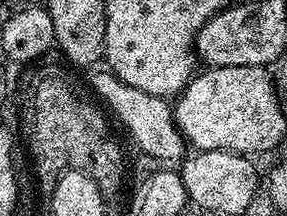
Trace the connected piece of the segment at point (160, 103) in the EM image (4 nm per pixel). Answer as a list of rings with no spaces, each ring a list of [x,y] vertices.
[[[101,68],[94,76],[93,90],[109,105],[108,113],[113,113],[125,125],[126,132],[133,137],[134,144],[143,153],[158,158],[161,161],[158,163],[161,164],[173,164],[173,161],[176,163],[186,157],[185,137],[181,135],[181,130],[173,118],[173,106],[166,99],[151,96],[147,92],[139,92],[139,88],[131,88],[131,84],[123,84],[123,80],[119,80],[105,68]]]

